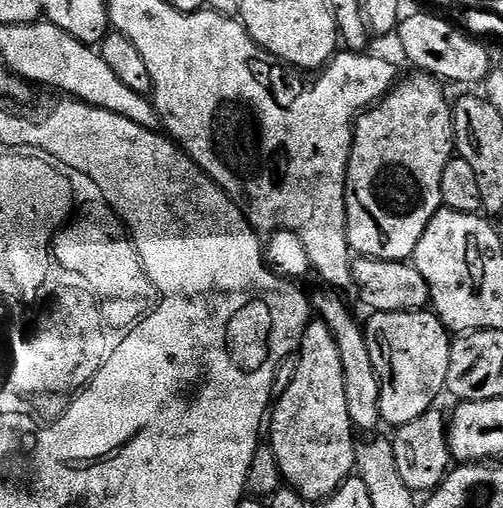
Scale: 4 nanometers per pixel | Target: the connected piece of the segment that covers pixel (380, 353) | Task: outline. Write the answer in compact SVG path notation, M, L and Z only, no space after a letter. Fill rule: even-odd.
M434 311L375 312L365 320L369 358L377 370L381 386L381 421L392 429L421 418L436 407L435 399L444 395L449 378L452 333Z

